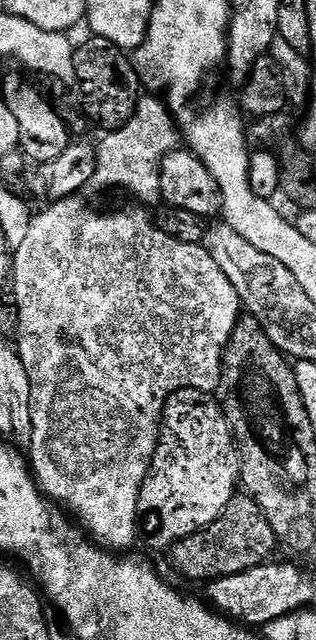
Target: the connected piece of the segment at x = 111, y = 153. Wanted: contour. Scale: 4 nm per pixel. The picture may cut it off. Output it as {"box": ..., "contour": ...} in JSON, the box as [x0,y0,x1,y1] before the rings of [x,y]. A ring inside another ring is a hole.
{"box":[92,94,179,204],"contour":[[[153,94],[142,95],[132,118],[122,128],[106,131],[101,144],[96,145],[97,169],[92,183],[101,188],[126,188],[145,204],[158,203],[161,161],[179,144],[179,128],[173,125],[172,115],[164,99]]]}

